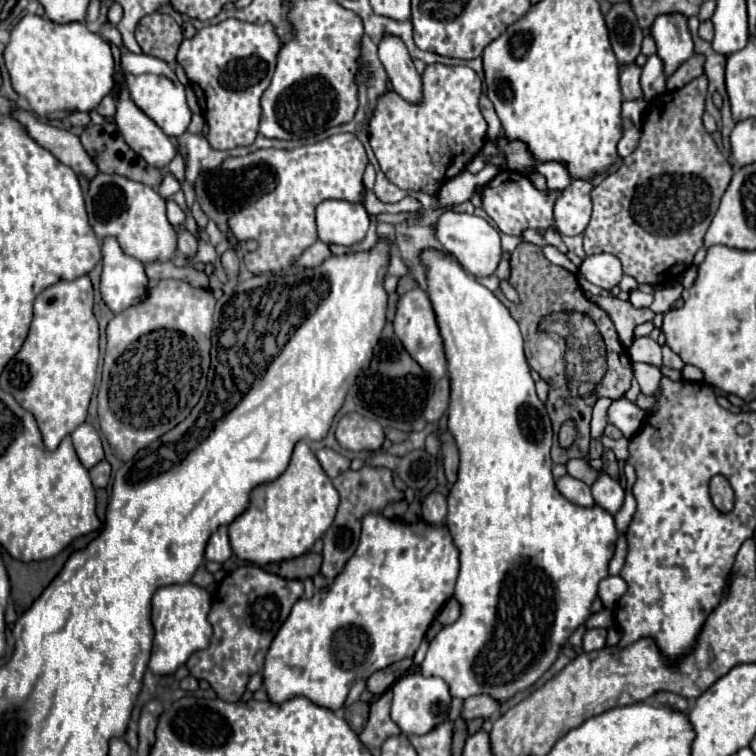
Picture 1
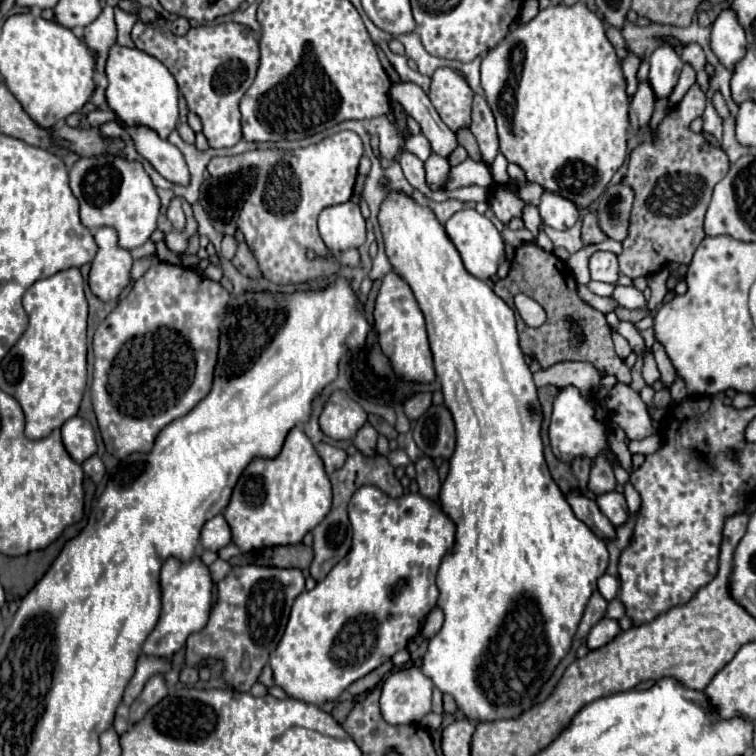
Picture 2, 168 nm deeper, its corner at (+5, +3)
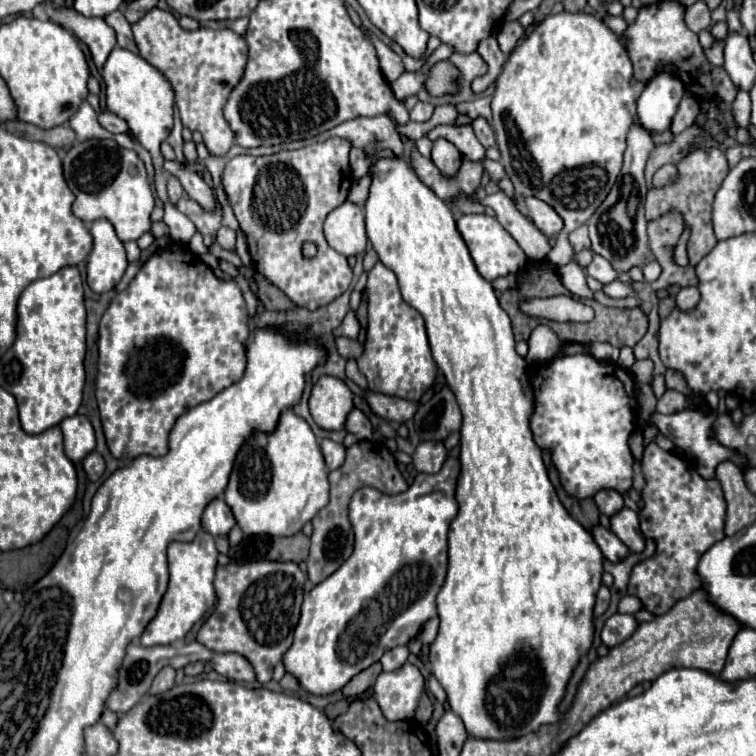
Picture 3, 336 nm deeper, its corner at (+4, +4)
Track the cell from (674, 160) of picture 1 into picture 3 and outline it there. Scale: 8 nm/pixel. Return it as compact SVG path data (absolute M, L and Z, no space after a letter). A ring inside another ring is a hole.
M718 147L698 149L696 153L686 155L678 163L678 181L674 185L648 191L648 197L646 197L646 219L648 221L664 215L670 209L678 209L680 213L684 213L686 225L690 225L688 259L692 267L696 267L700 259L706 257L718 243L714 235L714 227L712 227L712 203L726 175L728 175L728 161L724 161L724 153Z

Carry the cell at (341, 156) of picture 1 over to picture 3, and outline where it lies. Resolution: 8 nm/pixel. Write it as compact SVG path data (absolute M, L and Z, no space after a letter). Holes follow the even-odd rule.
M332 137L298 151L280 151L268 157L238 155L222 175L224 193L246 235L254 269L296 305L310 311L332 303L352 281L346 257L334 251L322 233L326 215L342 205L350 191L350 179L342 175L342 169L350 169L348 153L350 141ZM306 241L318 247L312 259L302 255Z

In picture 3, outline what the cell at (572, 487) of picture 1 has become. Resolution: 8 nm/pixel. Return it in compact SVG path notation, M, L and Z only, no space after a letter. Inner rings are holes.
M598 525L598 527L594 527L592 535L594 535L594 541L600 547L604 559L608 559L612 563L618 563L618 561L628 557L630 549L610 529L604 529L602 525Z

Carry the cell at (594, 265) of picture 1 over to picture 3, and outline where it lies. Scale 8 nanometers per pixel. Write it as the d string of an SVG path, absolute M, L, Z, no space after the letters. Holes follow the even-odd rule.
M594 255L592 257L592 261L588 263L588 267L586 267L586 275L590 275L590 277L594 277L596 281L600 281L600 283L612 283L616 277L618 277L618 273L616 271L612 271L612 265L606 261L606 259L600 259L600 255Z

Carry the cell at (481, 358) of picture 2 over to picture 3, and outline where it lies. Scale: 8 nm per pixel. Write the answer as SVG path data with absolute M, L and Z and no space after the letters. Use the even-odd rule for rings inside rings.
M392 155L392 157L378 157L376 161L370 163L370 171L368 171L372 183L370 183L370 191L368 191L368 199L364 205L366 211L366 233L368 239L374 247L374 251L378 253L378 259L384 263L376 263L372 267L372 271L368 273L368 285L366 285L366 293L368 293L368 329L366 329L366 343L364 343L364 351L358 357L358 369L360 373L366 377L368 387L372 391L378 393L386 393L386 395L396 395L408 401L420 401L420 397L434 385L436 379L436 363L440 367L440 371L446 377L446 383L450 385L450 389L454 391L460 411L462 411L462 429L460 429L460 479L458 479L458 487L456 487L456 501L460 505L456 519L450 525L450 535L448 535L448 575L444 581L444 587L440 589L438 597L436 597L436 607L438 607L438 617L440 617L440 631L436 641L430 645L430 665L432 665L432 673L436 675L436 679L440 681L440 685L444 687L446 695L448 695L448 703L450 709L464 721L466 731L470 737L478 737L478 739L518 739L524 737L528 733L534 733L540 729L540 725L548 725L548 723L558 723L560 713L558 713L558 705L566 693L568 681L572 677L572 671L576 669L578 661L582 655L586 655L592 647L594 641L594 599L596 599L596 591L602 583L602 551L596 547L592 535L576 521L568 515L568 511L564 509L564 505L560 503L554 485L548 479L548 471L544 467L542 461L542 451L538 449L538 445L532 439L532 431L530 431L530 415L532 415L532 407L534 407L534 397L532 397L532 389L530 389L530 381L526 375L526 361L516 353L514 345L514 335L512 335L512 323L506 315L506 311L498 305L496 293L492 289L492 285L478 273L470 251L456 227L456 219L452 217L452 209L446 205L446 201L442 201L430 187L426 187L418 175L414 173L414 169L400 157L400 155Z

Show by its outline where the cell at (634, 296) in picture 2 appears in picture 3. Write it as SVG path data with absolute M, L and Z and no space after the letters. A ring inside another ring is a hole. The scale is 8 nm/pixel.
M612 281L612 283L608 283L608 285L604 285L604 289L602 289L608 297L614 297L614 299L620 299L620 297L628 297L628 295L632 295L634 291L632 291L632 287L628 285L628 283L620 283L620 281Z

